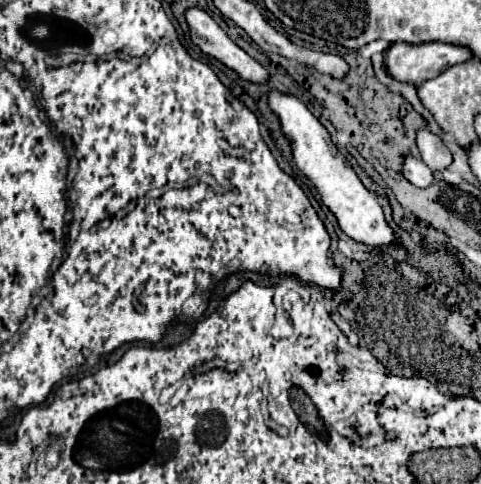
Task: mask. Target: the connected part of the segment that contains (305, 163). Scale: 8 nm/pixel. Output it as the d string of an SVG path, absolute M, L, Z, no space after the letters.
M271 89L267 93L267 105L279 117L281 133L291 143L295 165L315 185L317 193L321 195L321 201L335 215L341 231L347 237L351 237L353 241L359 241L359 243L365 243L365 245L373 245L373 247L393 243L395 241L395 233L387 225L385 215L381 211L381 205L377 203L377 197L365 189L365 185L359 181L359 177L355 175L355 171L351 169L347 159L333 145L327 129L305 107L305 103L301 99L297 99L295 95L287 95L287 93L281 93L277 89Z

